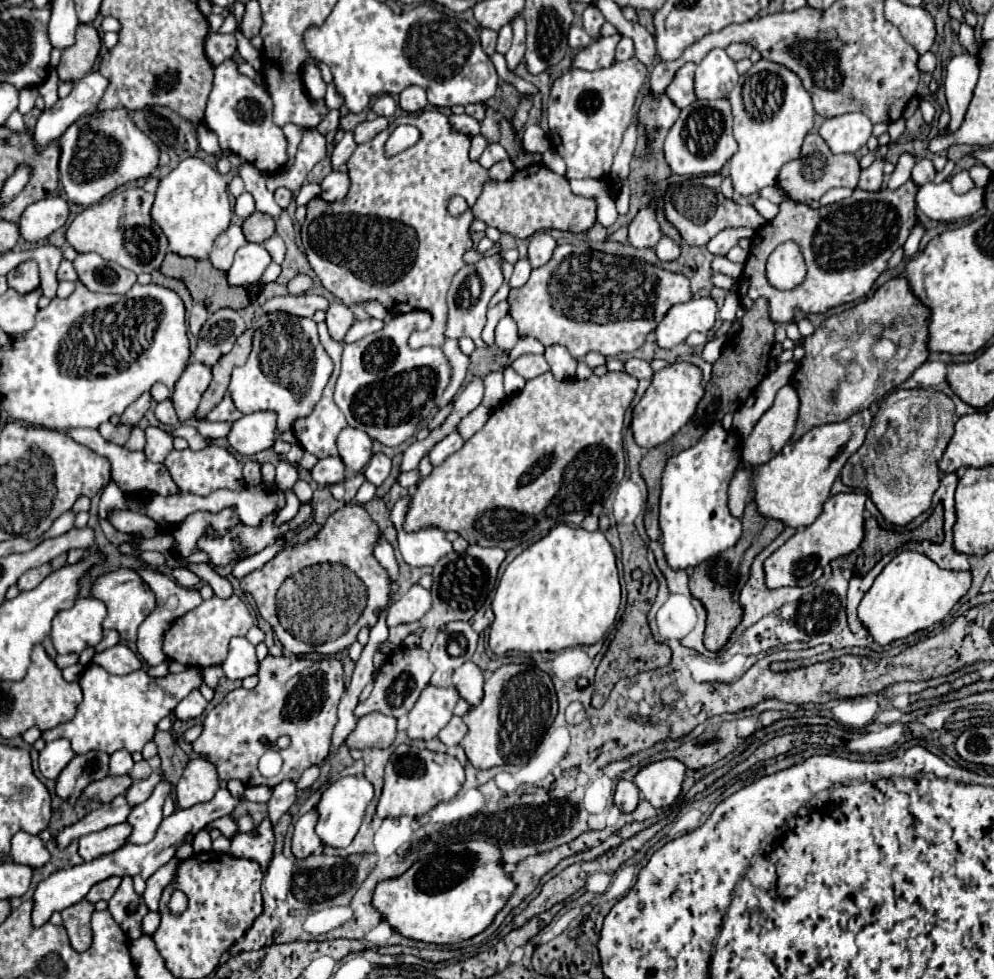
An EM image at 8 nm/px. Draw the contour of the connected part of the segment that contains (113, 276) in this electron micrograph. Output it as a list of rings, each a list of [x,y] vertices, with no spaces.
[[[97,253],[77,255],[73,261],[73,267],[79,275],[79,281],[89,291],[123,295],[137,281],[137,275],[133,271],[129,271],[129,269],[125,269],[113,261],[105,261]]]

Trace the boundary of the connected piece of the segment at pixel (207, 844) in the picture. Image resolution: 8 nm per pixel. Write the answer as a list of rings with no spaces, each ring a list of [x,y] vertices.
[[[199,831],[193,839],[193,849],[195,853],[203,853],[203,851],[209,851],[211,849],[211,837],[207,831]]]

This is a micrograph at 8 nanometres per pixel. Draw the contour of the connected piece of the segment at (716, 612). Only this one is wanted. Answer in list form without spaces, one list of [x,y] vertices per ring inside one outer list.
[[[747,503],[741,523],[743,523],[743,537],[735,545],[735,549],[727,555],[723,553],[719,557],[713,557],[713,559],[697,565],[689,575],[691,595],[695,599],[699,599],[707,611],[707,627],[705,627],[703,643],[709,651],[721,651],[723,645],[727,643],[727,639],[731,637],[731,633],[735,631],[735,627],[739,625],[741,615],[743,615],[741,605],[739,605],[739,591],[749,579],[749,565],[751,565],[753,557],[759,551],[763,551],[771,541],[775,541],[785,527],[781,521],[761,517],[755,509],[755,503]]]

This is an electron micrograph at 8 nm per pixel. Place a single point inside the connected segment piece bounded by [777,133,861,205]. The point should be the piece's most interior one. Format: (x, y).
(818, 170)

